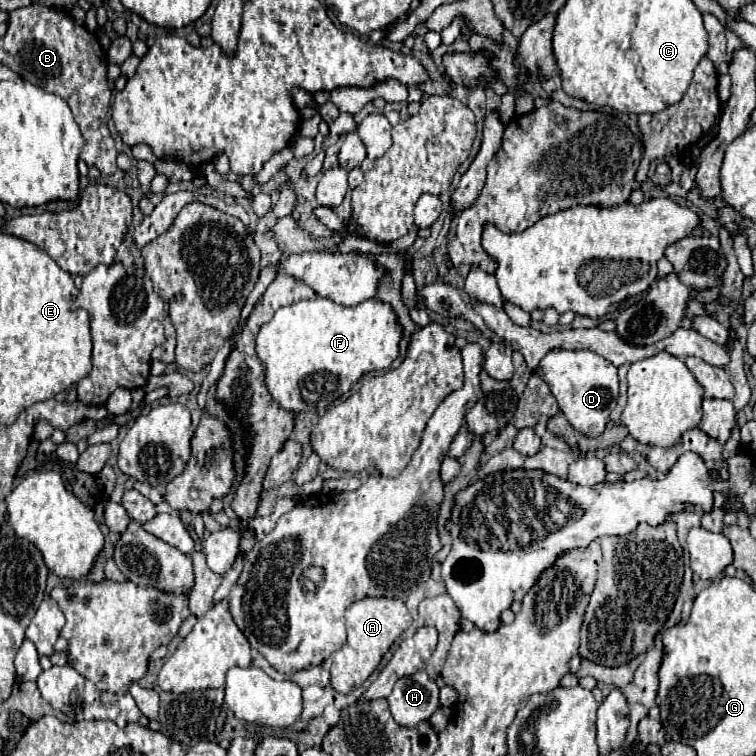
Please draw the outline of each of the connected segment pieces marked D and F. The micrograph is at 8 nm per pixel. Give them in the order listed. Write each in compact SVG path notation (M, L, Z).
M553 349L549 351L539 367L537 373L543 377L543 381L549 385L551 393L555 395L559 409L565 413L567 421L587 437L599 437L609 421L609 413L617 405L619 397L619 379L617 379L617 367L609 363L605 357L589 351L589 349Z
M315 297L291 303L275 311L275 317L259 329L257 335L257 355L265 363L265 383L275 397L275 401L289 411L309 411L327 409L341 395L345 395L363 373L389 369L399 357L399 341L403 337L403 327L389 303L367 299L357 307L343 307L331 299Z

